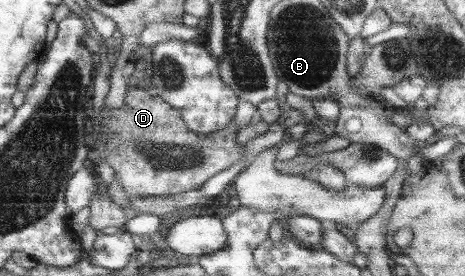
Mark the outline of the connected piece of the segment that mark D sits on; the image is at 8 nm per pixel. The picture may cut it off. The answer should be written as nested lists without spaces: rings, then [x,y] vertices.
[[[141,85],[127,91],[124,104],[118,110],[104,106],[100,114],[106,131],[105,161],[129,195],[167,196],[200,189],[208,179],[230,169],[246,155],[244,144],[236,143],[239,129],[235,119],[223,131],[200,136],[188,129],[180,110],[174,109],[163,97],[150,95],[147,87]]]

